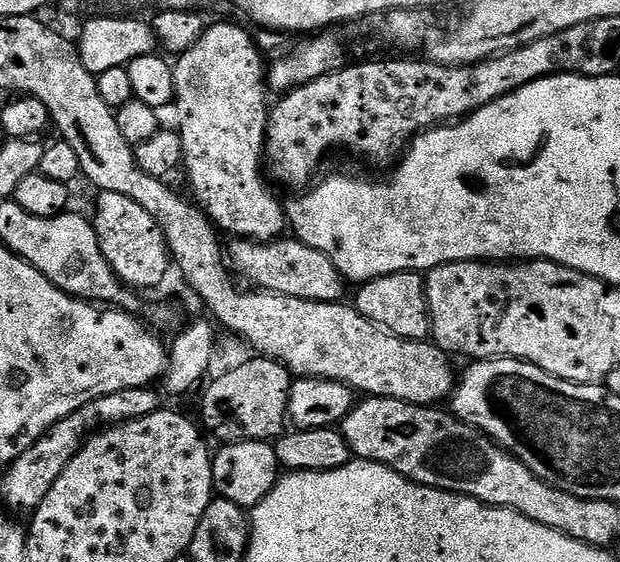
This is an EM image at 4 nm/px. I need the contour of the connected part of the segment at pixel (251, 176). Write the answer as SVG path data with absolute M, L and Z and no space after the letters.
M231 22L208 25L201 40L174 59L172 80L175 85L173 109L179 117L177 133L183 145L182 169L187 169L190 197L224 235L253 242L273 242L289 226L284 203L267 191L261 163L265 158L265 139L269 117L269 87L265 81L265 62L256 39Z

